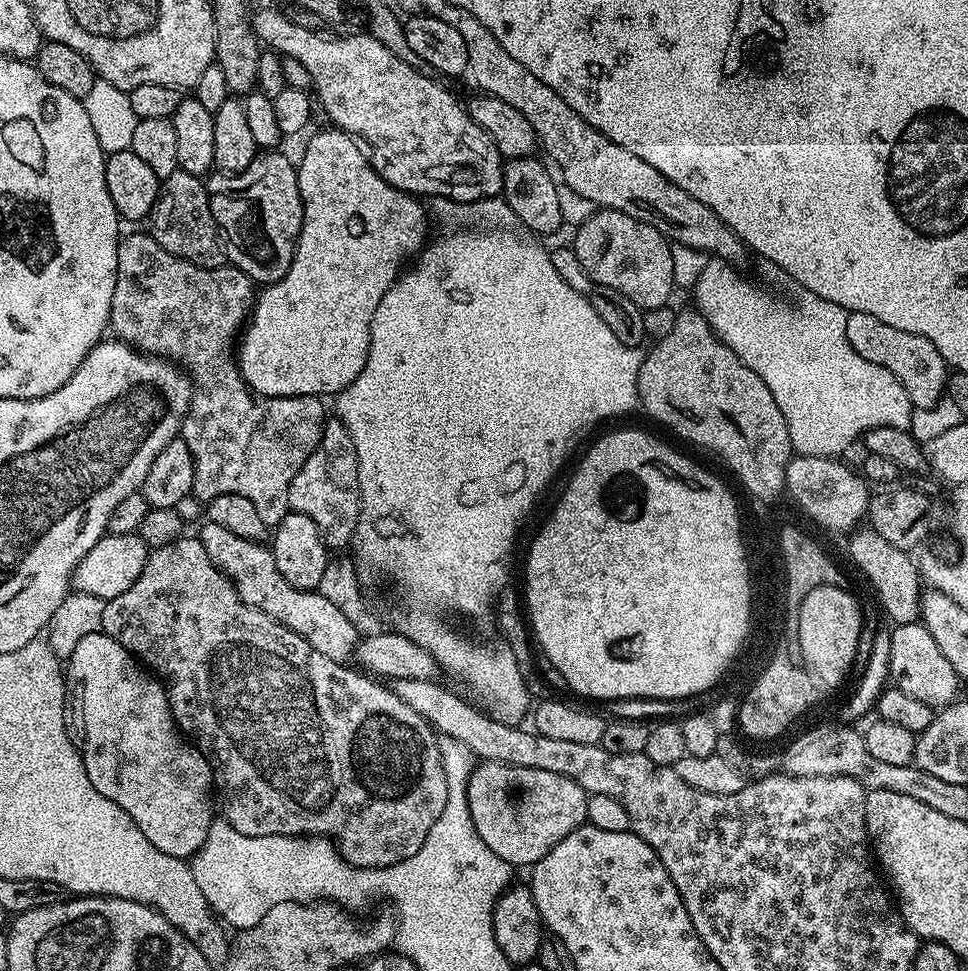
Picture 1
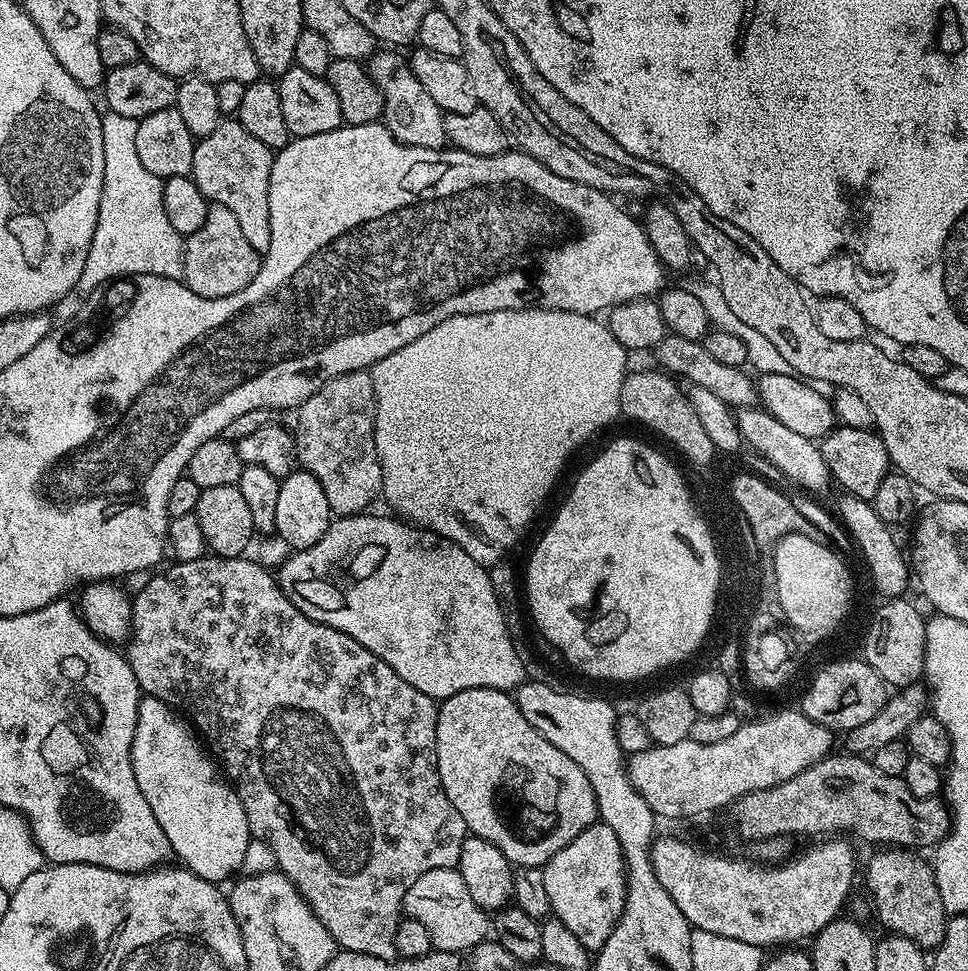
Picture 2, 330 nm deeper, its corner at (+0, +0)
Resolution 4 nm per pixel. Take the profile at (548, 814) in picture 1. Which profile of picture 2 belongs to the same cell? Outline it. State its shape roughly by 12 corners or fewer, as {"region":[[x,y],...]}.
{"region":[[502,690],[436,710],[469,833],[538,868],[597,823],[578,762]]}

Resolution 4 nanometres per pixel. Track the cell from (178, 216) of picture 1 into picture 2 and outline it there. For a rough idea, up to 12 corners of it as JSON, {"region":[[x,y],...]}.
{"region":[[212,202],[184,240],[182,283],[226,298],[254,282],[262,253]]}

